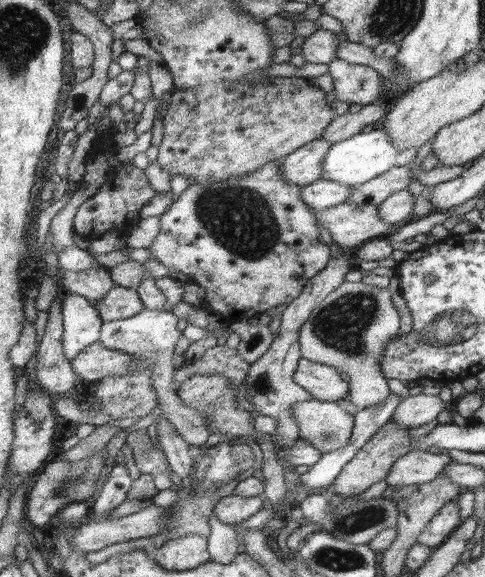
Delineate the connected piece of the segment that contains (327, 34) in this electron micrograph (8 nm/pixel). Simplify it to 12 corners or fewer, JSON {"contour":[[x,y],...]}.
{"contour":[[318,29],[301,45],[306,63],[337,58],[335,32]]}

